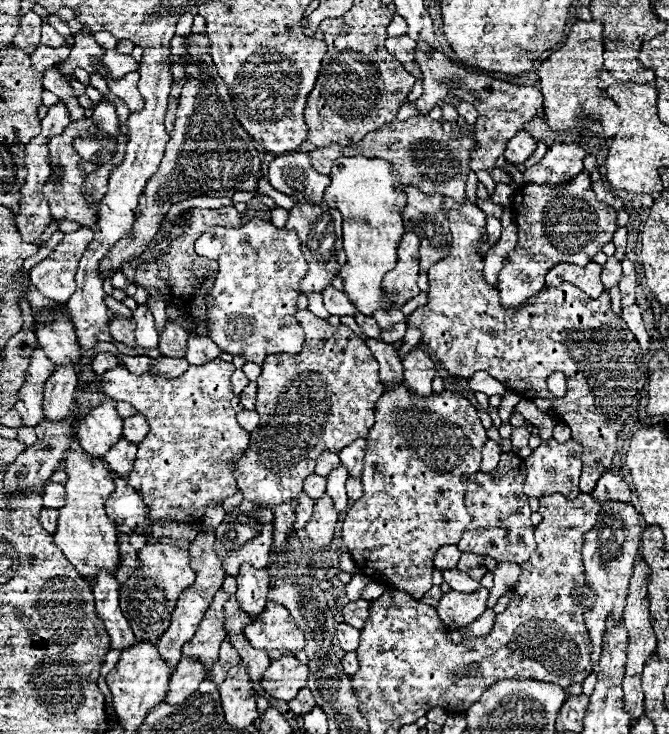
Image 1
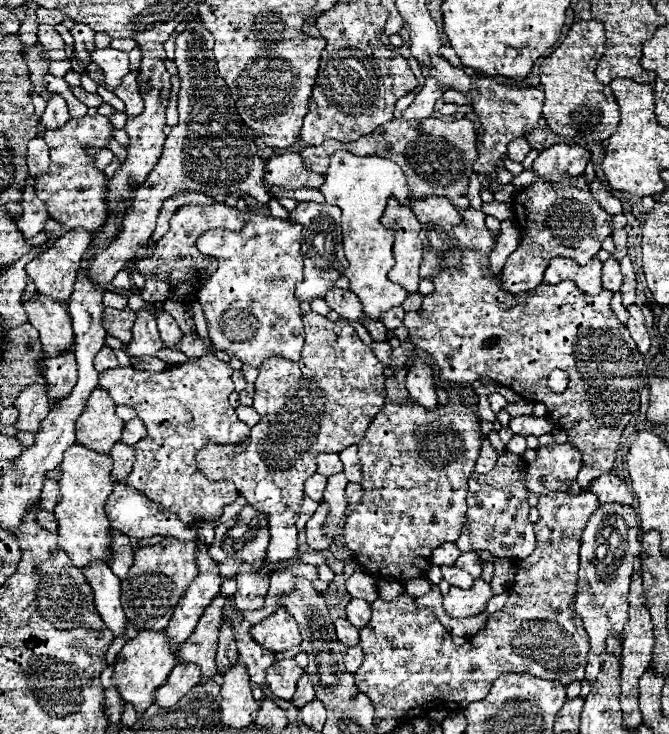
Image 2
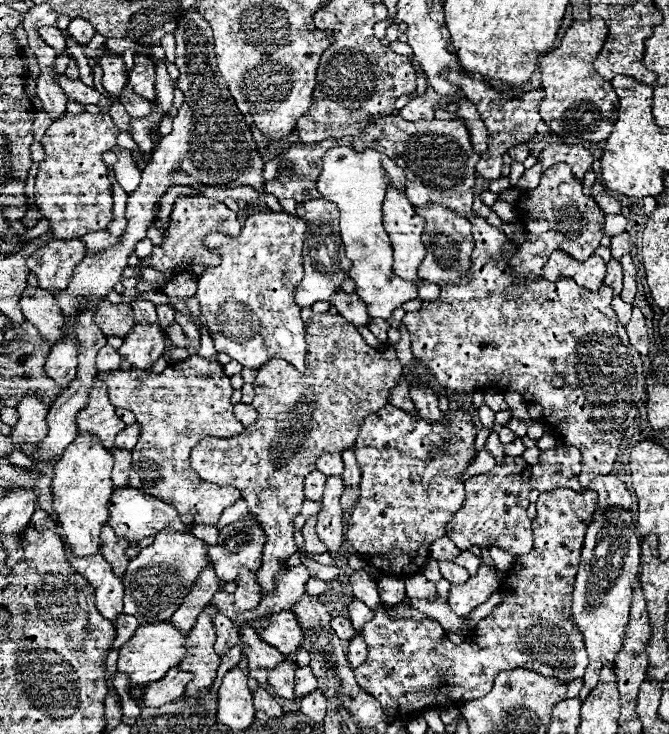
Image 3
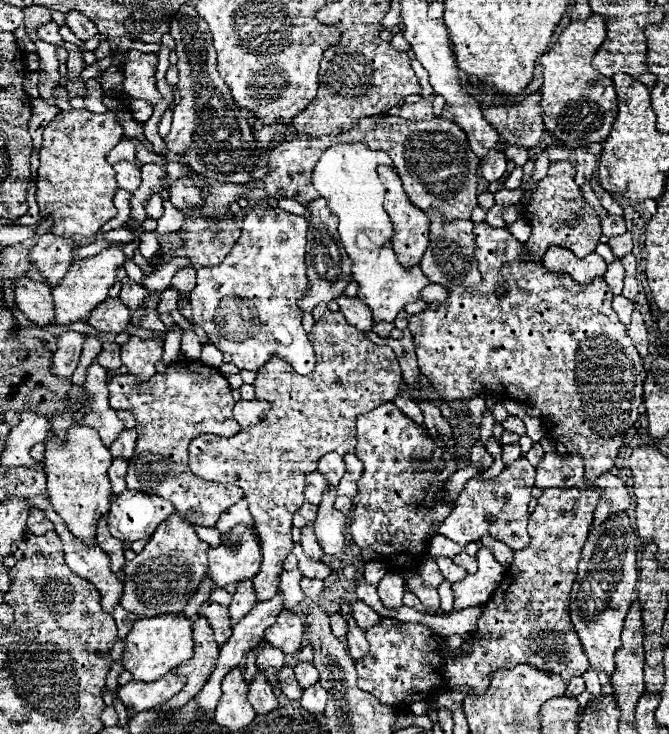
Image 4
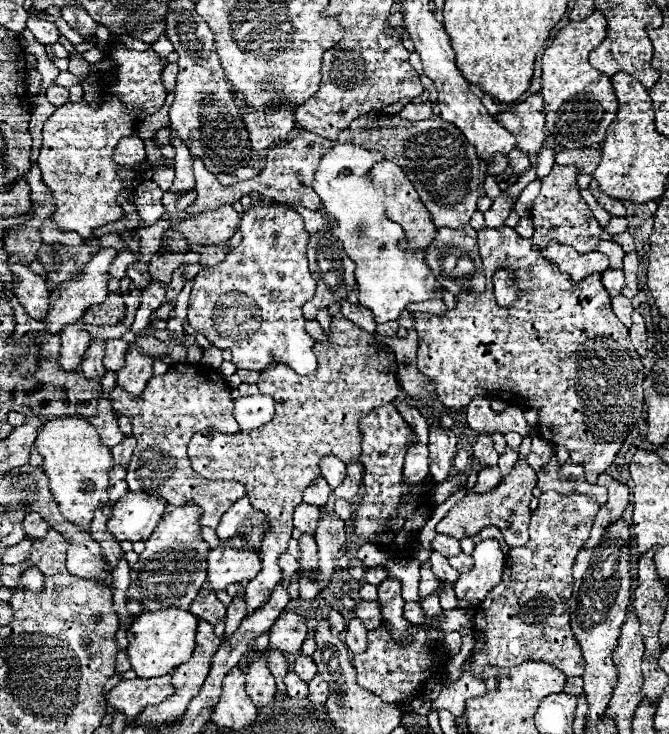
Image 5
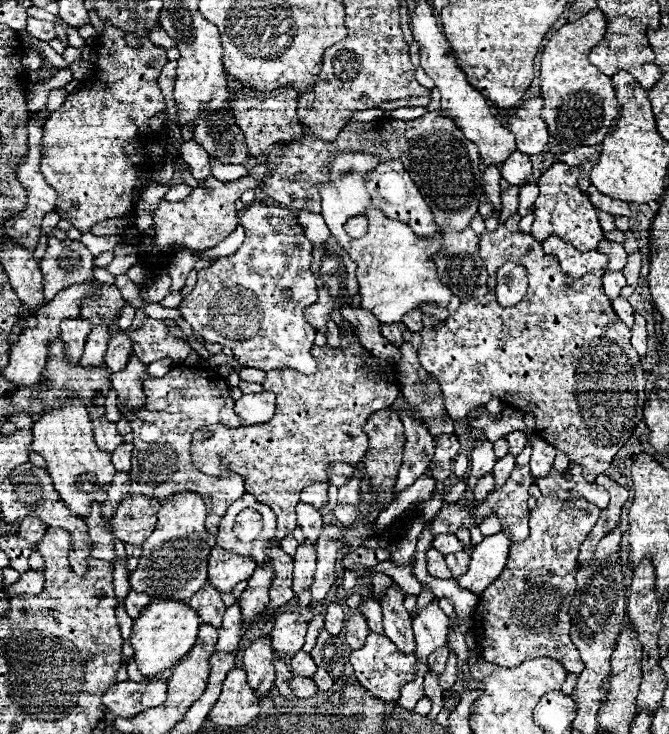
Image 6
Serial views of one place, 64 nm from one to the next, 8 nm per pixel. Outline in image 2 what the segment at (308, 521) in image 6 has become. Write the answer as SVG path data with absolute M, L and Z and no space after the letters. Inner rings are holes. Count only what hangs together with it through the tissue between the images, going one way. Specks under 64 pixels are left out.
M304 498L304 502L302 502L302 510L300 510L300 516L298 516L298 520L296 520L296 528L298 530L302 530L304 528L304 524L306 524L306 520L318 510L318 502L314 502L314 500L310 500L310 498Z

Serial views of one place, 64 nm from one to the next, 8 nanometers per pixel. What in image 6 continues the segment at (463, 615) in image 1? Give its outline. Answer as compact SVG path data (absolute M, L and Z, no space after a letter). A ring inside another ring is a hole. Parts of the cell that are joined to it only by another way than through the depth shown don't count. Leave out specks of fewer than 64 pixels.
M502 530L500 534L484 536L480 544L476 544L472 552L472 560L468 566L468 572L458 578L462 588L472 590L476 596L484 592L486 586L490 586L502 572L508 560L510 550L510 530Z

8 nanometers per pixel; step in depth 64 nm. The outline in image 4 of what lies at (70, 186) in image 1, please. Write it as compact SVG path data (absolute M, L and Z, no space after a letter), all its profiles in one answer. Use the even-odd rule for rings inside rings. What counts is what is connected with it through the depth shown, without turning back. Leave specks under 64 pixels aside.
M80 108L62 110L44 128L38 168L38 206L40 214L52 216L52 234L64 238L80 234L90 238L102 228L102 224L116 216L112 198L118 184L114 168L106 162L106 156L120 142L122 134L120 120L112 110L104 114Z

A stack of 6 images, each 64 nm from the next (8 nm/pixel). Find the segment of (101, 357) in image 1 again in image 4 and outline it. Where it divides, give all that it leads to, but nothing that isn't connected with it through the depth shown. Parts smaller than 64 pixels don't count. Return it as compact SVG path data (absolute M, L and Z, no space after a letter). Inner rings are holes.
M106 342L102 346L102 352L98 356L98 362L100 362L100 366L104 366L108 370L120 368L122 366L122 362L120 362L120 346L114 344L114 342Z

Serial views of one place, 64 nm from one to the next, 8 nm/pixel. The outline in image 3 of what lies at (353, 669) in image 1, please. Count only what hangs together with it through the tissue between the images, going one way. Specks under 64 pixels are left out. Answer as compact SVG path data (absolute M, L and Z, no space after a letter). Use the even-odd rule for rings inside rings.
M356 632L356 636L350 640L350 646L348 646L348 662L352 668L358 668L364 660L366 660L366 642L362 634Z

